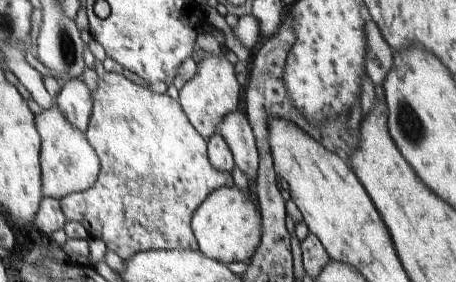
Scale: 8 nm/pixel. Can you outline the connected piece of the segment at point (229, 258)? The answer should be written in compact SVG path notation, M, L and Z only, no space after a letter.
M225 186L209 194L207 199L195 210L190 234L195 237L198 249L208 258L222 264L239 262L248 263L262 240L262 213L254 188L248 187L245 193L239 187Z

